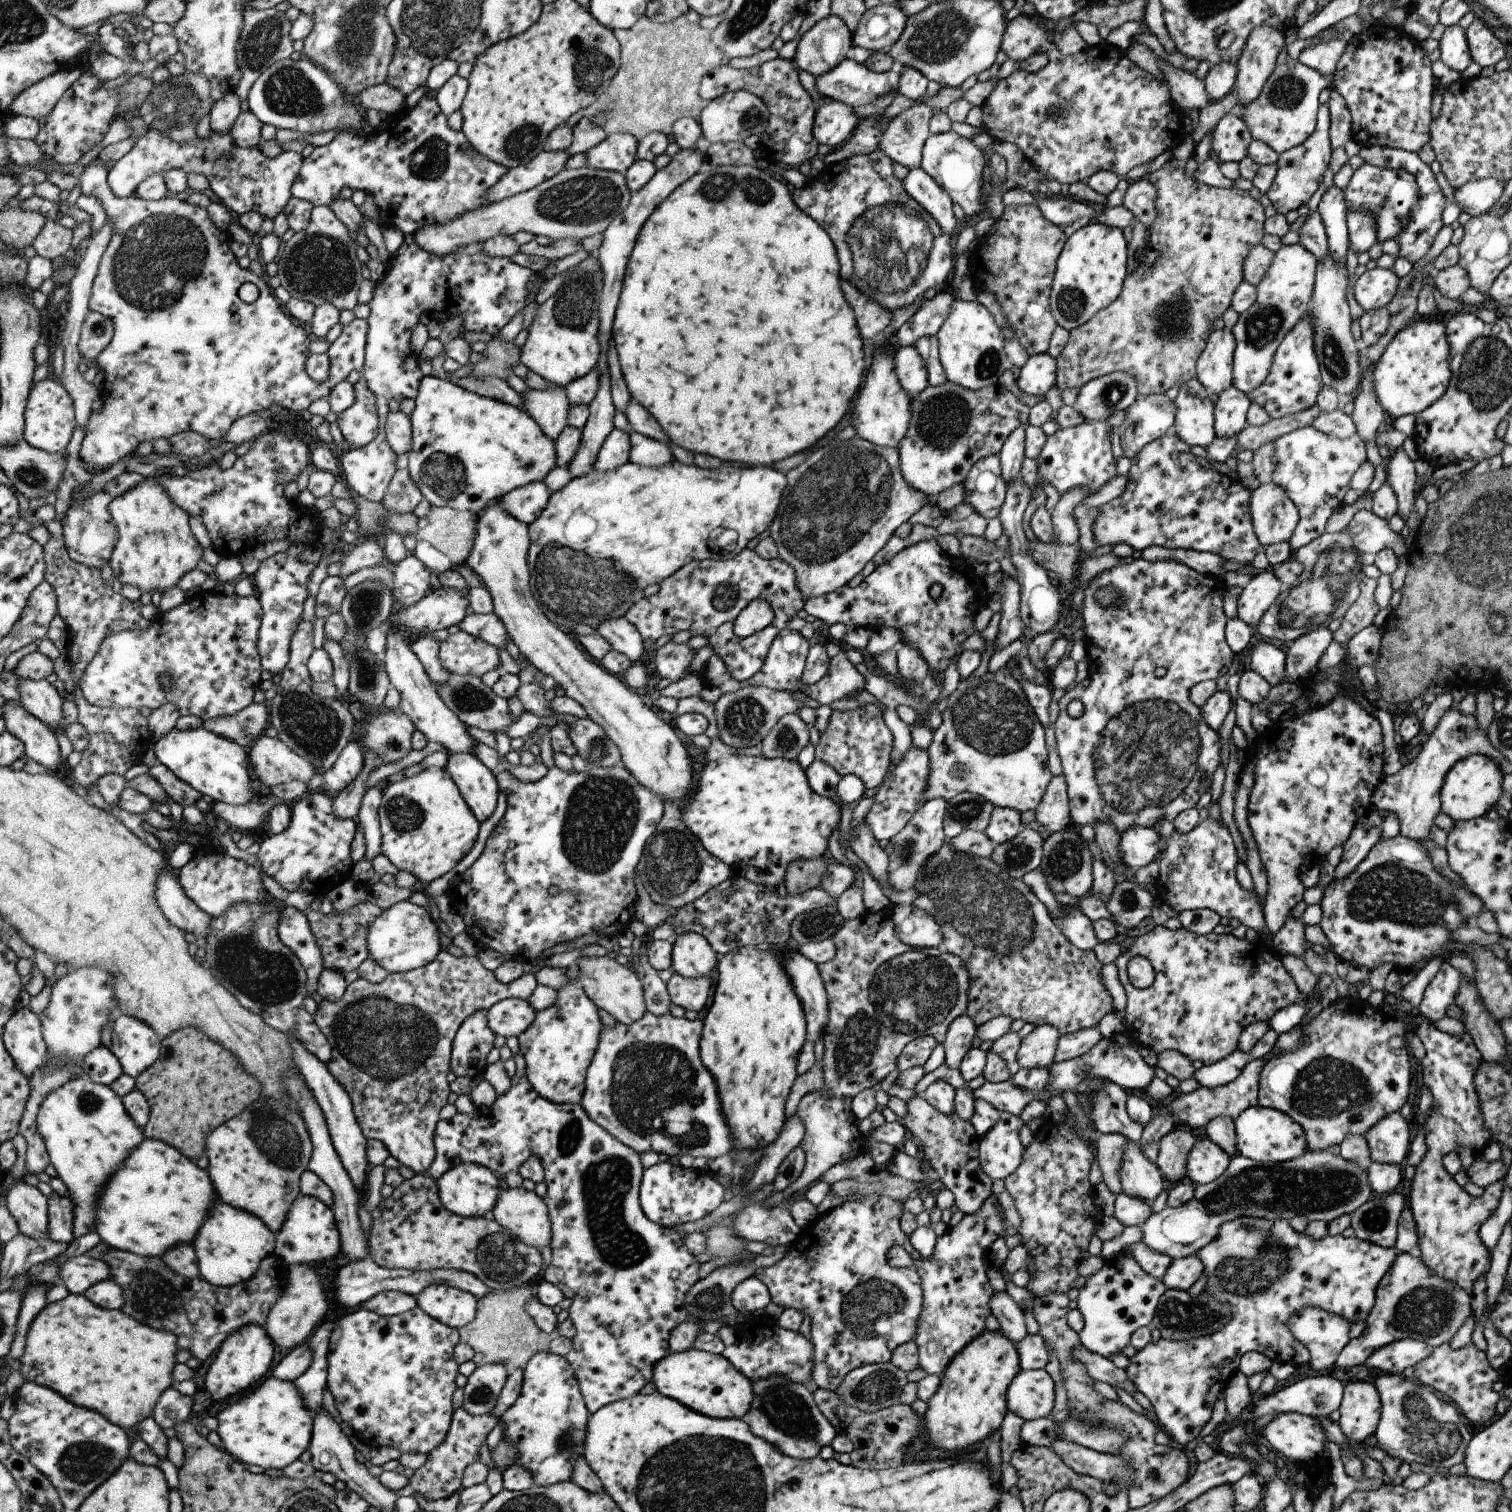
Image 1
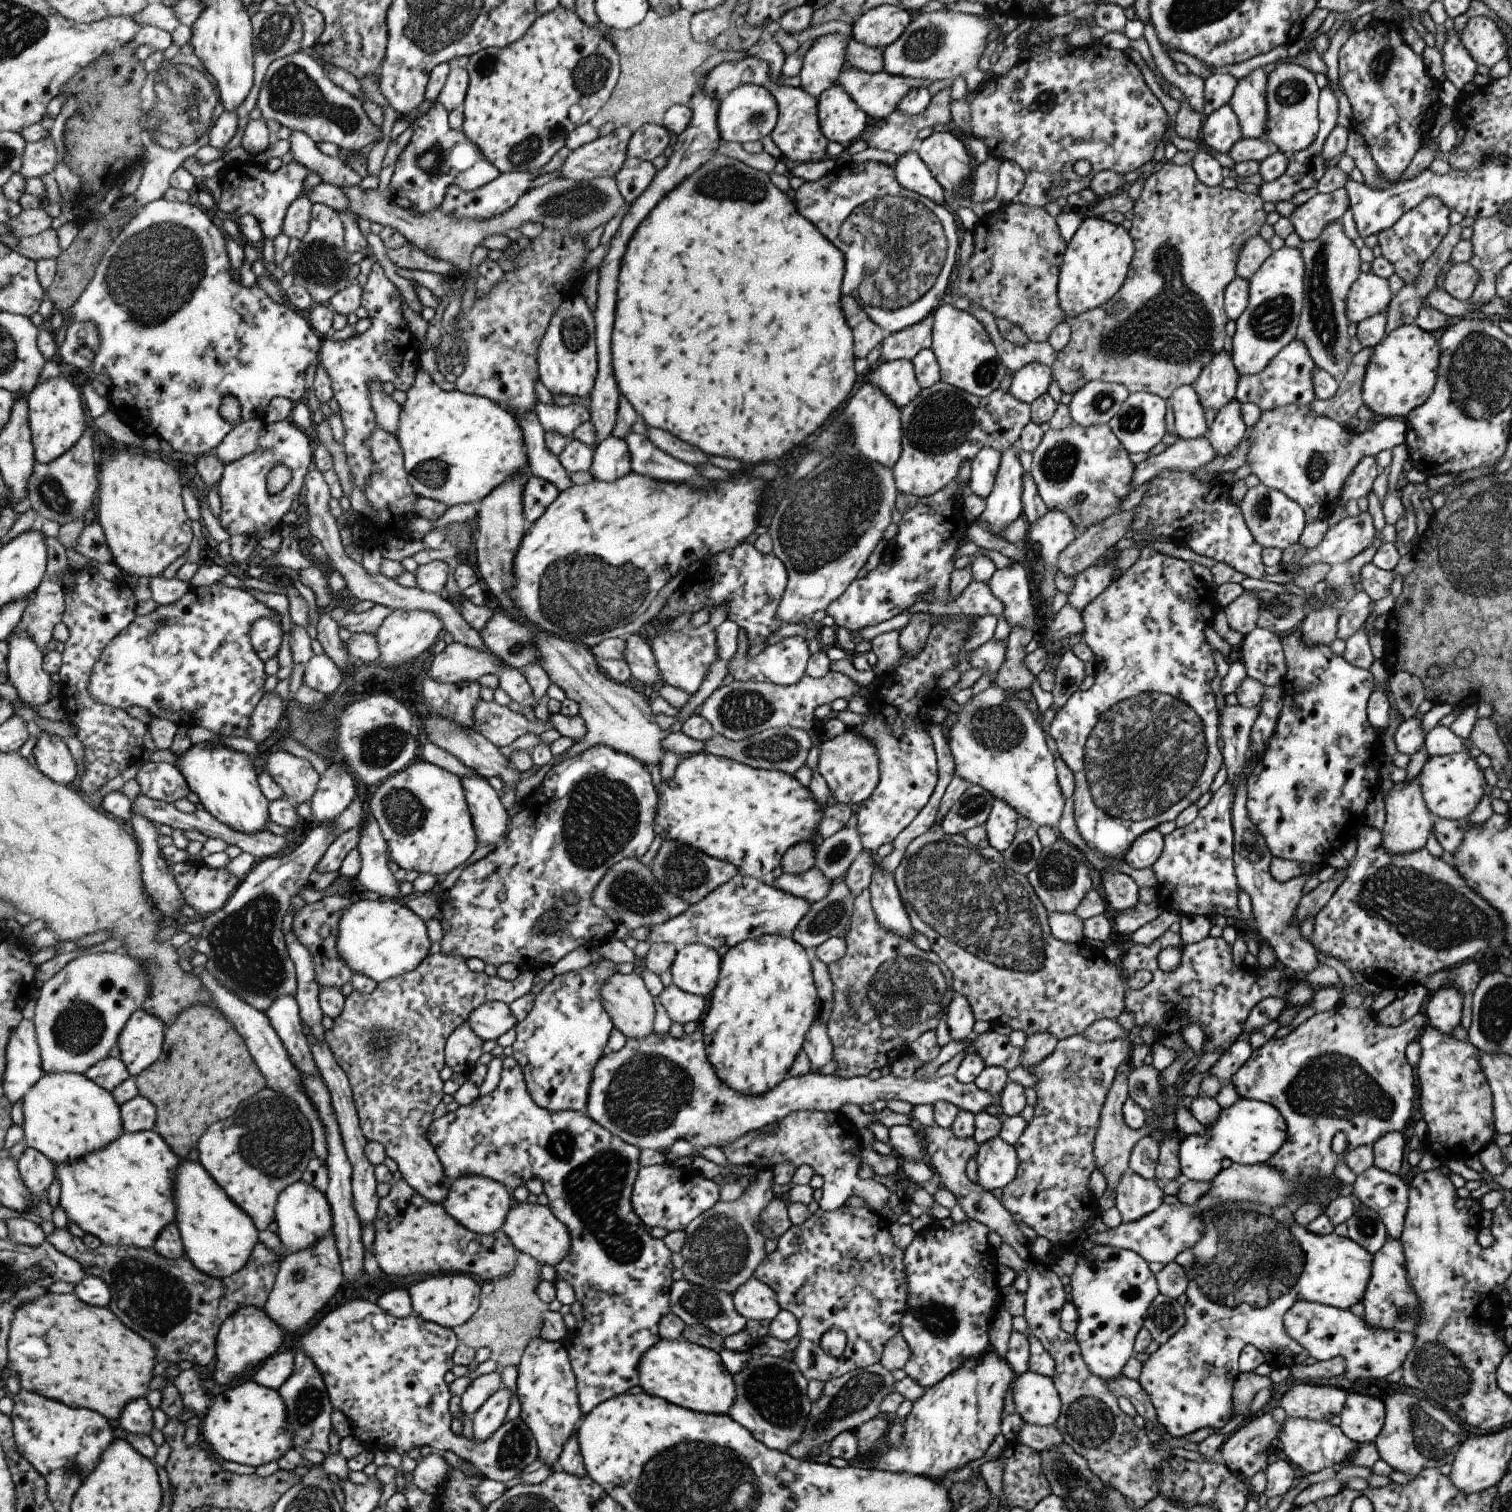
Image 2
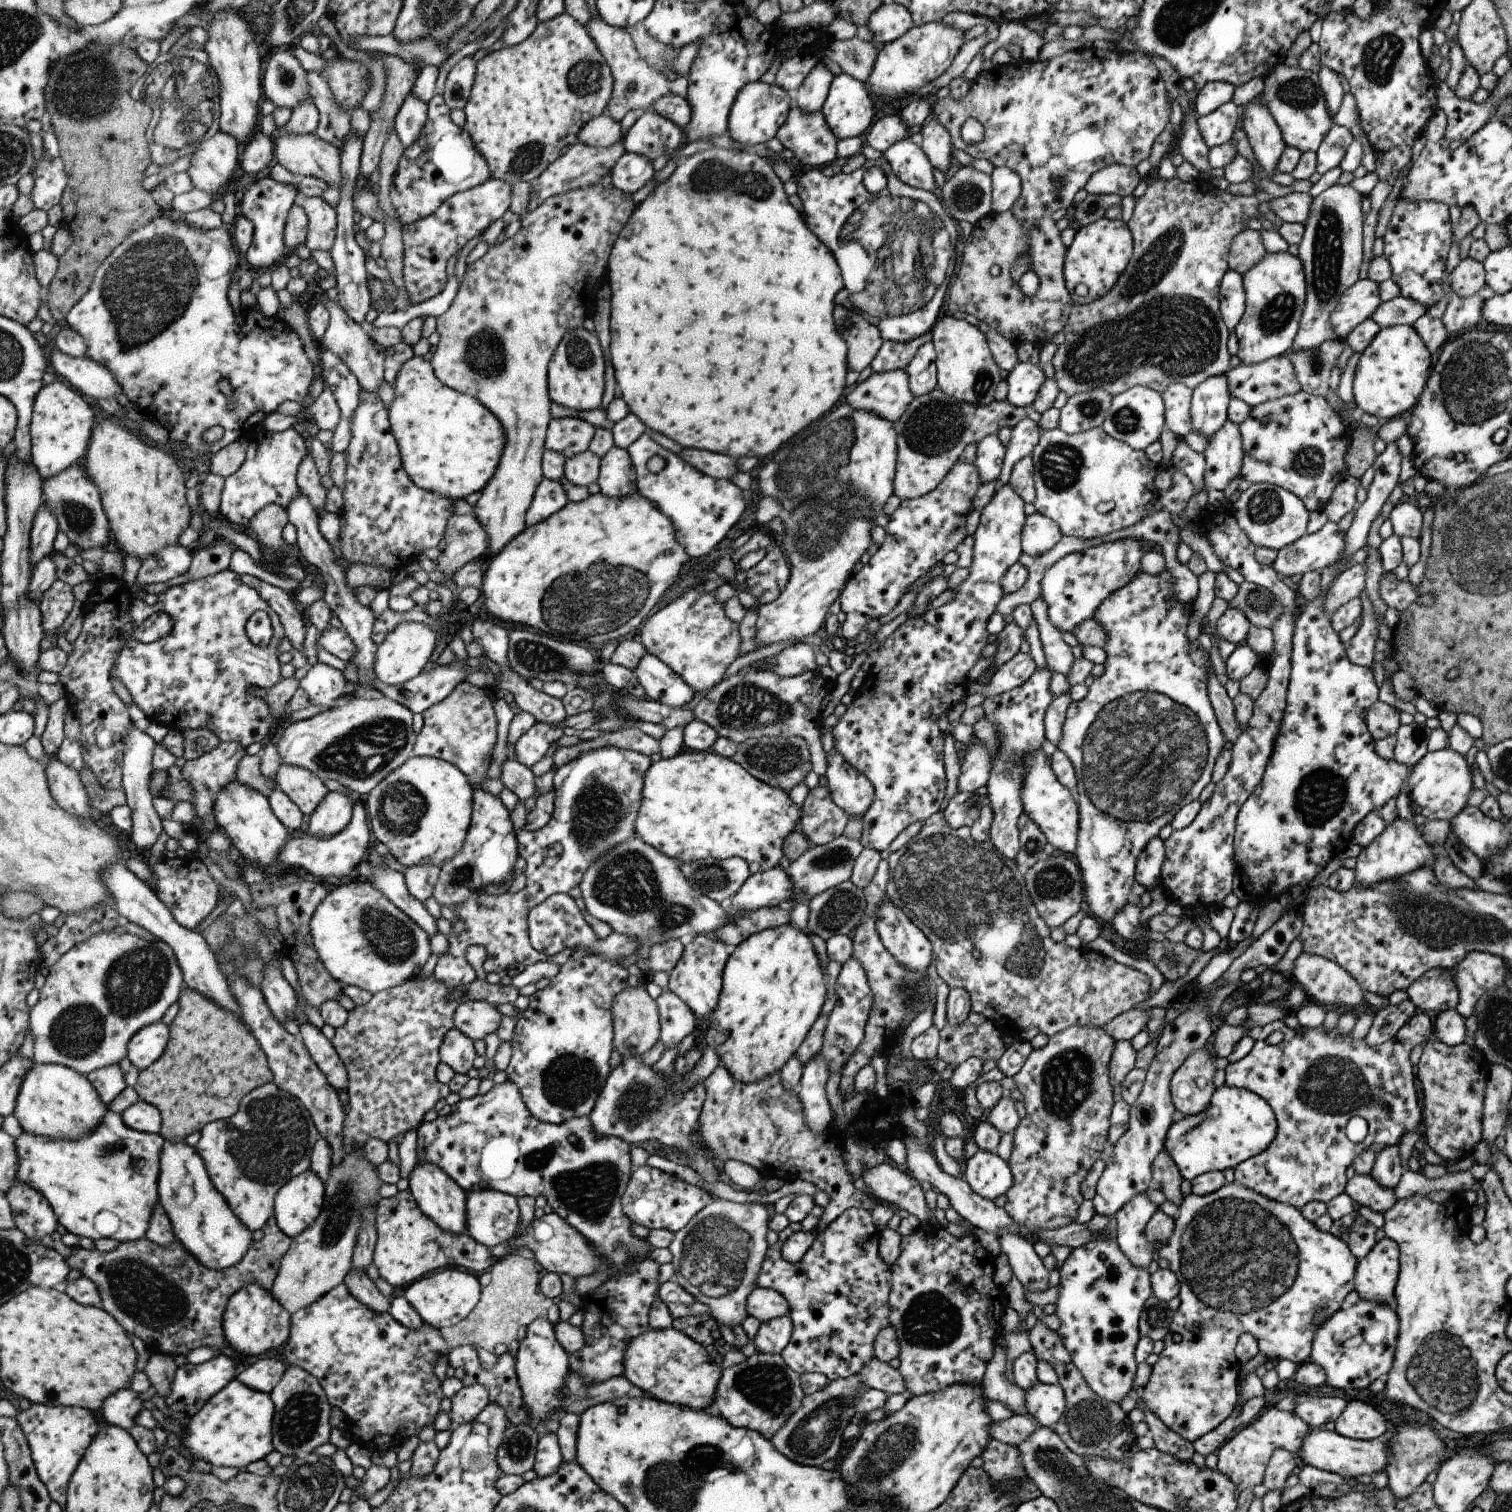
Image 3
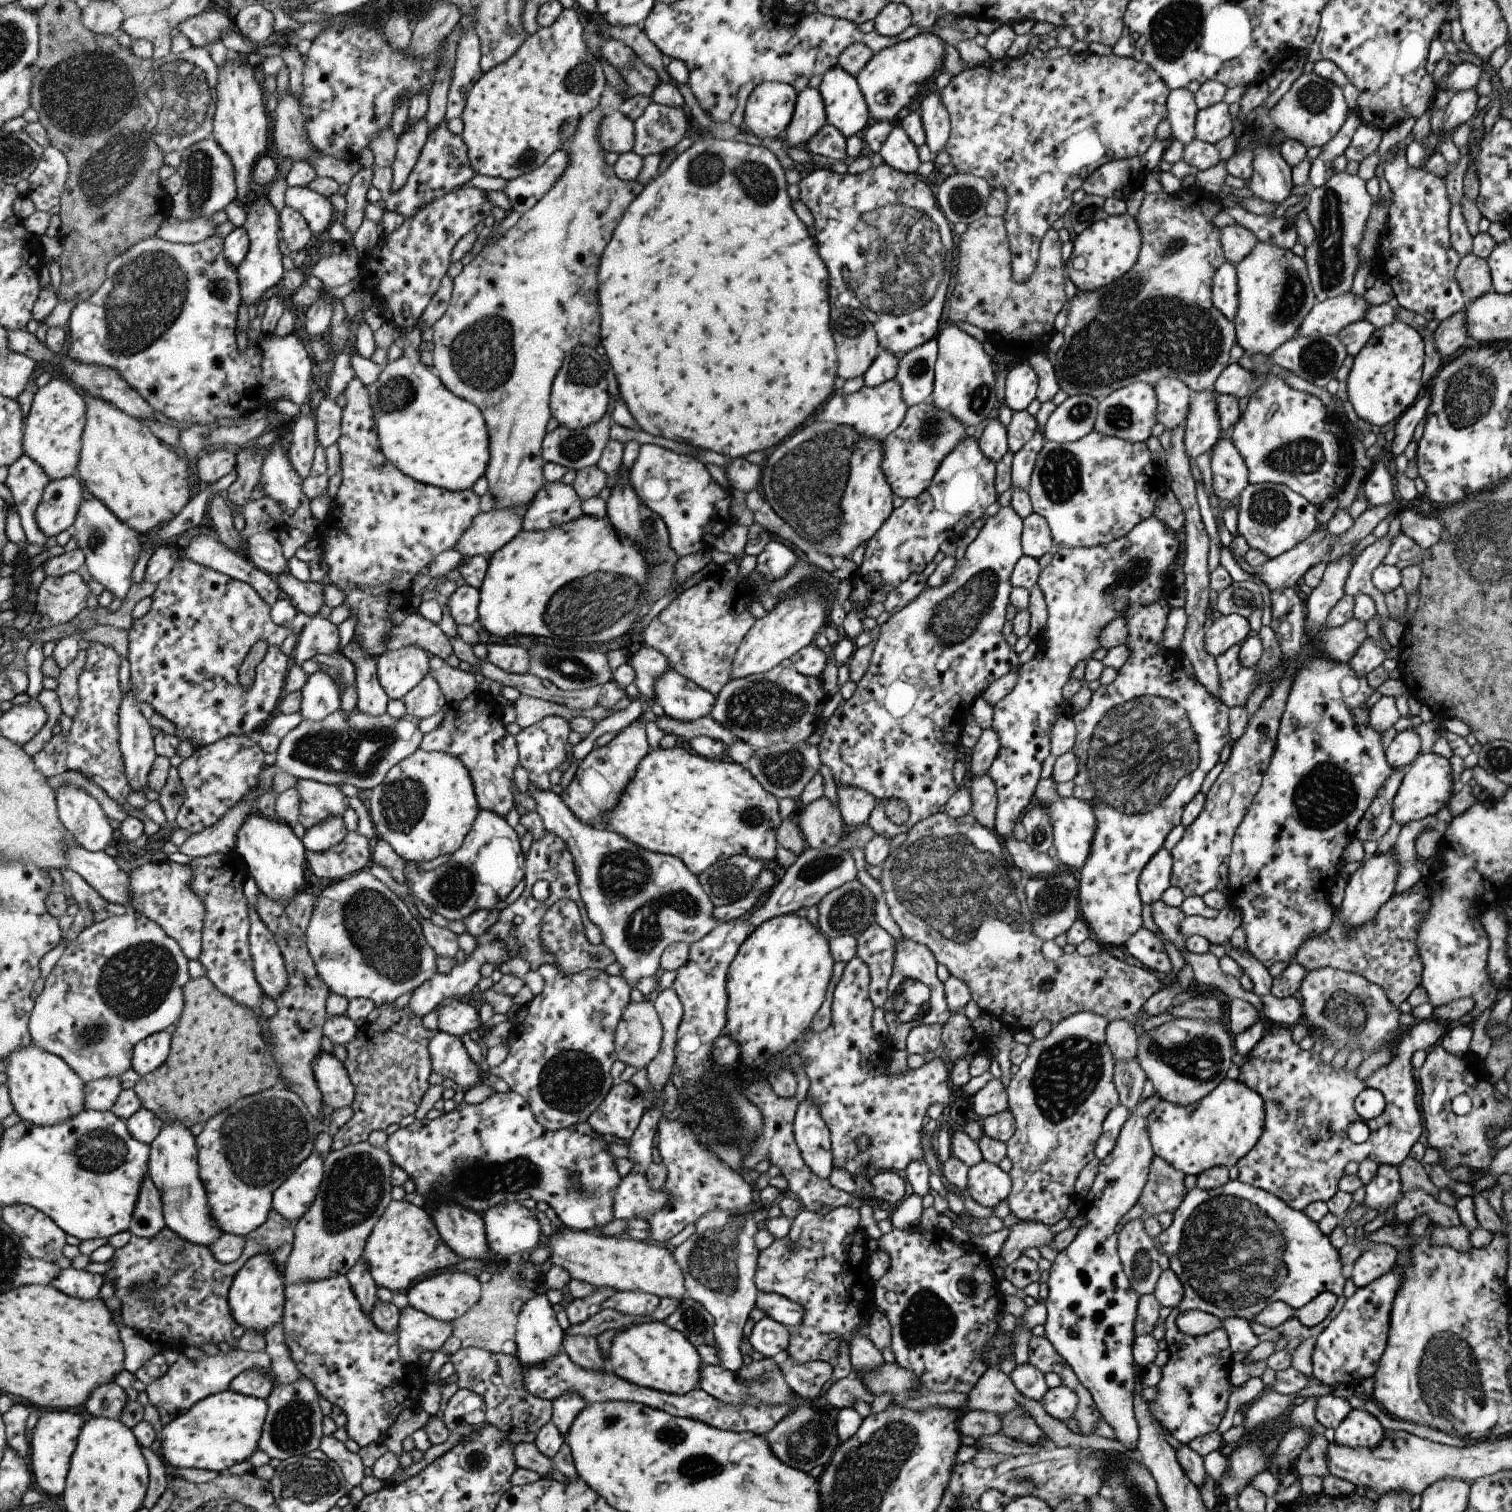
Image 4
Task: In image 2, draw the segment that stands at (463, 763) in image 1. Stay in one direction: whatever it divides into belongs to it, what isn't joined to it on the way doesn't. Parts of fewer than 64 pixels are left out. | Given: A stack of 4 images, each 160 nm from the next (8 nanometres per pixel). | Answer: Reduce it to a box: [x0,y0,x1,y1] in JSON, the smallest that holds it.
[461,773,509,847]

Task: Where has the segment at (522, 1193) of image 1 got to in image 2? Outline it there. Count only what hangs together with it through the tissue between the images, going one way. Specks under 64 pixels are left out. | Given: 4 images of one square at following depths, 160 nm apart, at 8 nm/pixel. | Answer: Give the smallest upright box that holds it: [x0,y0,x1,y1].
[500,1201,570,1266]

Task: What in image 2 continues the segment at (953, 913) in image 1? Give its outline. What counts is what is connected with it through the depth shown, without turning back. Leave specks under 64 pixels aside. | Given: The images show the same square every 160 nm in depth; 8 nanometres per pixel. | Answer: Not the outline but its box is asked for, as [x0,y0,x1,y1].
[893,823,1153,1040]

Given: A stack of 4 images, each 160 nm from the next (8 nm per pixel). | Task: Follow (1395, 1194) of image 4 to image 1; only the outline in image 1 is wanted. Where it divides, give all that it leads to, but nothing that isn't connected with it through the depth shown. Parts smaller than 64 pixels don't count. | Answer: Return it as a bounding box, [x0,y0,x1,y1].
[1364,1111,1410,1165]

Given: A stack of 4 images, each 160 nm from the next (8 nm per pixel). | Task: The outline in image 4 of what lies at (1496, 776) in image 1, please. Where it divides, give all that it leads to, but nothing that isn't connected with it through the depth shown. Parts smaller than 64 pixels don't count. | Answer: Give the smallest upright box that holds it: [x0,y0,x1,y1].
[1392,750,1453,826]

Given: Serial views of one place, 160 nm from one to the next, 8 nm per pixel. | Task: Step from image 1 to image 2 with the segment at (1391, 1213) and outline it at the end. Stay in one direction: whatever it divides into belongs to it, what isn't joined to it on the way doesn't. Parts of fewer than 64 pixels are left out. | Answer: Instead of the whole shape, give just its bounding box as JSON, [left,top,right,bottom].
[1346,1203,1388,1254]

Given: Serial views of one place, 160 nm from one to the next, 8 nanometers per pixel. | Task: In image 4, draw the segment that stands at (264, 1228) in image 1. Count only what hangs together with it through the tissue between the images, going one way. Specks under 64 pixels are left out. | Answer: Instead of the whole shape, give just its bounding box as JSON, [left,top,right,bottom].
[150,1123,225,1247]

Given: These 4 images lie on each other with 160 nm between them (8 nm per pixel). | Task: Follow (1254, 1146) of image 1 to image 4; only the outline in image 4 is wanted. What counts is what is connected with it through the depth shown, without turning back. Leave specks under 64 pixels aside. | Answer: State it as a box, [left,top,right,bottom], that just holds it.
[1147,1079,1263,1176]

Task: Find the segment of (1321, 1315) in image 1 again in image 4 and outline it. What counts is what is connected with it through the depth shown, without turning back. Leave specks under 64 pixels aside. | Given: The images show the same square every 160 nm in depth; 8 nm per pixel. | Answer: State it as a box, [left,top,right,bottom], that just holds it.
[1311,1262,1401,1387]

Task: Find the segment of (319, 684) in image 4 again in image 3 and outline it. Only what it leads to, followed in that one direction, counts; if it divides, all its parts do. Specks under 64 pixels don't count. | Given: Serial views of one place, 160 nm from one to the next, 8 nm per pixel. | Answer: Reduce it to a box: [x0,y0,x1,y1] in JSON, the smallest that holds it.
[300,663,348,708]

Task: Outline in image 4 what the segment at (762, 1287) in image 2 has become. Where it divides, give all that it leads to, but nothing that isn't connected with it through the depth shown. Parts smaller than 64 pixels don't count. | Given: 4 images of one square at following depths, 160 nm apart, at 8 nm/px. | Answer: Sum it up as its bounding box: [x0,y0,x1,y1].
[753,1290,807,1329]

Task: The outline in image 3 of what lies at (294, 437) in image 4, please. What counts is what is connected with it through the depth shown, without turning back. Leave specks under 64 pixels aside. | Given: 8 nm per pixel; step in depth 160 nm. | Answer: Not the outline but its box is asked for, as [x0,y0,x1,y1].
[298,452,327,517]

